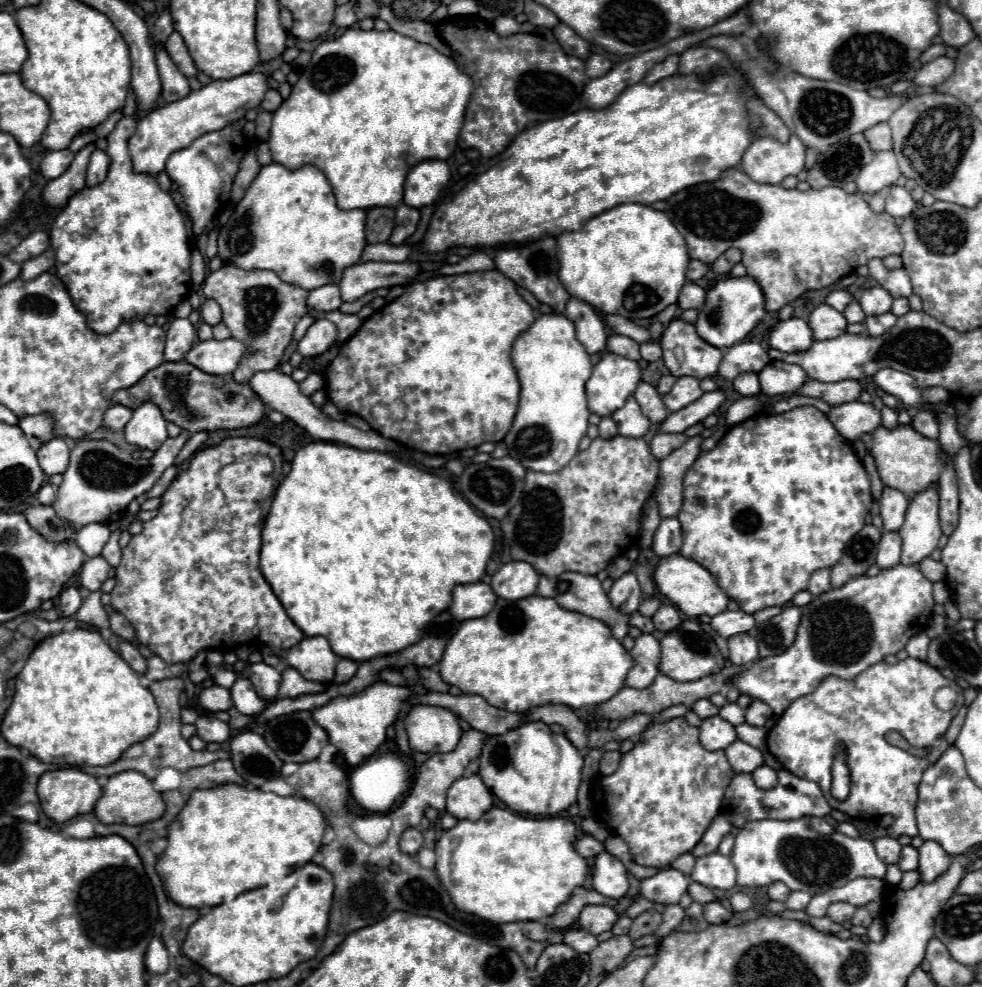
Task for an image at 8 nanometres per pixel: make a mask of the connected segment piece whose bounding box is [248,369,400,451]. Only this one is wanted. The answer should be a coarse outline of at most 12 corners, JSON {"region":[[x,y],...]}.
{"region":[[278,369],[248,385],[268,409],[314,439],[364,451],[400,451],[378,431],[330,419]]}

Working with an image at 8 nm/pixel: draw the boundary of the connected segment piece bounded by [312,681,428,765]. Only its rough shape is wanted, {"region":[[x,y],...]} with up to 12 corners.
{"region":[[384,681],[312,711],[330,743],[360,765],[384,743],[404,697]]}

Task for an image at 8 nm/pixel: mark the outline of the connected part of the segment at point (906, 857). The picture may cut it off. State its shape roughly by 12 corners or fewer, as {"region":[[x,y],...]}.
{"region":[[902,847],[898,867],[902,871],[918,869],[918,851]]}

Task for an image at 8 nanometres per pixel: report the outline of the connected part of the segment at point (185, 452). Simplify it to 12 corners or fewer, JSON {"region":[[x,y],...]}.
{"region":[[206,431],[192,435],[178,455],[178,463],[188,461],[206,441]]}

